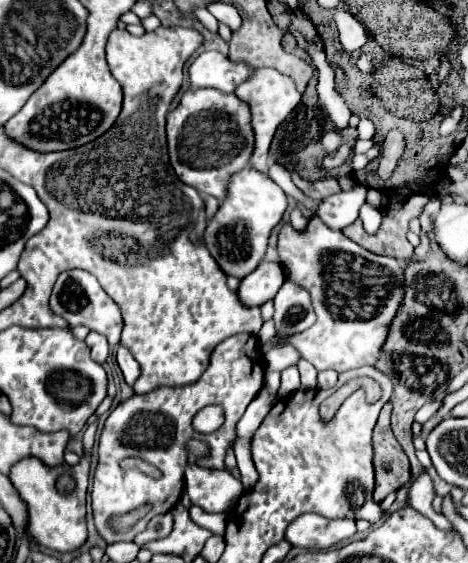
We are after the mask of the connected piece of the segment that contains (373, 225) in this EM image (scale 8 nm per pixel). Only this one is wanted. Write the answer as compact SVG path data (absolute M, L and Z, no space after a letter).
M364 204L364 206L360 208L360 220L364 222L364 230L376 234L378 228L380 228L380 224L382 224L382 214L380 214L380 210L370 208L368 204Z

